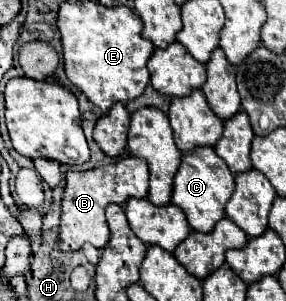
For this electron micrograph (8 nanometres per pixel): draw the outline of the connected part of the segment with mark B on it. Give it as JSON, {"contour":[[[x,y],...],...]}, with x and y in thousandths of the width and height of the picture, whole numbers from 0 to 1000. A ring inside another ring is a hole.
{"contour":[[[444,518],[402,545],[325,558],[304,571],[227,571],[227,638],[213,664],[213,744],[199,811],[220,837],[262,837],[290,811],[325,811],[332,824],[367,824],[381,804],[381,751],[367,738],[367,691],[381,678],[430,684],[451,658],[514,658],[521,631],[521,565],[507,532]]]}

